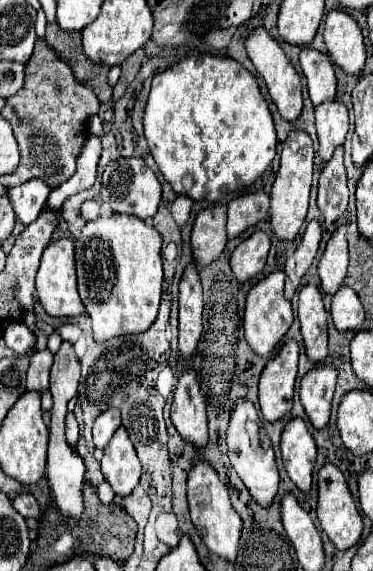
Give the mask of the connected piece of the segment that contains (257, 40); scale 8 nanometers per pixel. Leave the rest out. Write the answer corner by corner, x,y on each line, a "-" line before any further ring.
256,28
248,42
246,42
246,50
248,50
248,56
256,68
256,72
262,76
266,88
268,88
268,94
272,98
272,102
276,104
280,116
288,122
296,122
300,112
302,112
302,86
300,86
300,76
298,72
294,70
294,66
290,64
290,60
286,58
286,54
282,52
282,48
278,46
278,42
264,30
264,28

